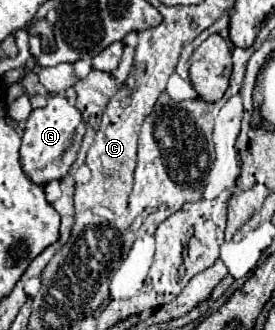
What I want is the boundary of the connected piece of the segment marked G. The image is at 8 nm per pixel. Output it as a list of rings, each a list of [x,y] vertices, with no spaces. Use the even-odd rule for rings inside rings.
[[[50,95],[48,105],[42,109],[34,109],[26,121],[26,131],[22,135],[22,147],[20,147],[20,165],[24,173],[34,183],[40,185],[46,185],[54,179],[62,179],[76,159],[82,137],[84,137],[84,123],[80,111],[72,107],[66,101],[66,97]]]

